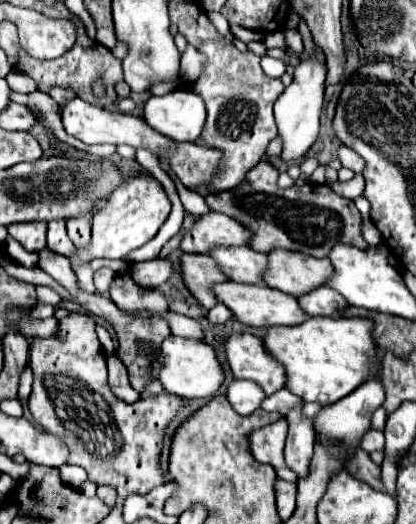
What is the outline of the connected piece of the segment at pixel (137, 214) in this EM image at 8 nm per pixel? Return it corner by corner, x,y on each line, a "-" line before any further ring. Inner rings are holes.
127,175
125,183
109,197
107,205
93,215
91,243
87,247
77,247
75,253
69,257
71,269
79,281
79,289
87,293
96,292
93,271
89,267
91,259
109,257
109,255
127,255
133,249
139,249
157,235
159,227
169,217
169,211
171,211
171,201
157,179

